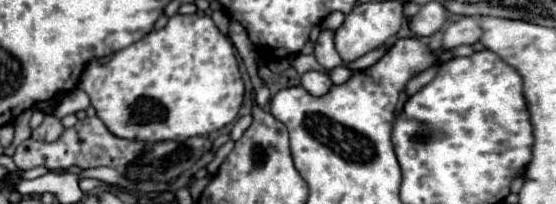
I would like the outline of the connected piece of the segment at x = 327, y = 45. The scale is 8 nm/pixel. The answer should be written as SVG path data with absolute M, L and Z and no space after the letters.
M323 30L317 44L315 44L315 58L321 66L325 66L327 70L331 68L337 68L343 64L343 60L339 58L335 46L333 46L333 32L329 30Z

